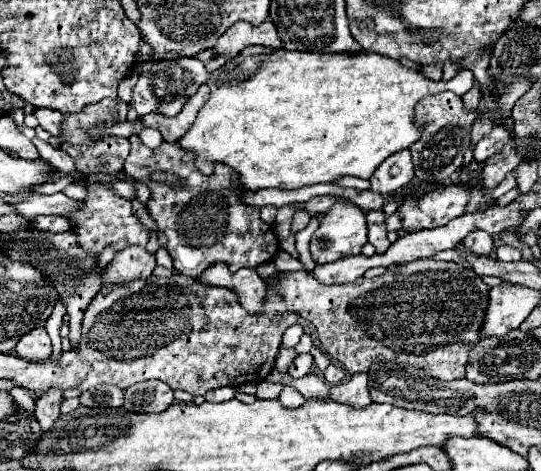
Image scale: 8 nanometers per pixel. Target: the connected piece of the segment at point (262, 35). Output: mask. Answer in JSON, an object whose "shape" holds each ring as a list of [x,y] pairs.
{"shape":[[[240,21],[238,25],[232,25],[214,45],[214,53],[220,57],[234,57],[244,47],[250,45],[266,45],[272,49],[282,47],[282,41],[278,41],[278,29],[274,29],[272,21],[264,21],[262,25],[246,25],[246,21]]]}

